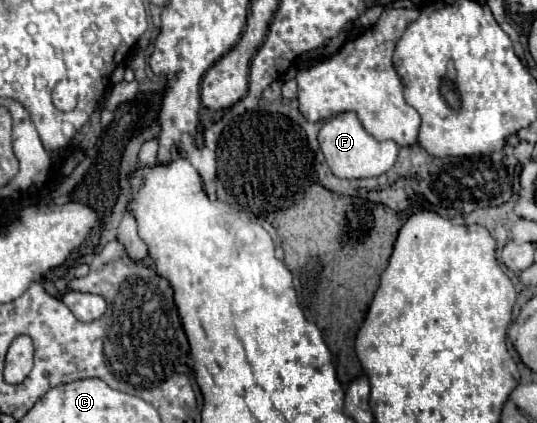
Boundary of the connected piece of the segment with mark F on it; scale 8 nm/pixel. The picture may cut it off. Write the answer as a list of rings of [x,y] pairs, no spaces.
[[[343,112],[335,118],[327,120],[319,130],[319,146],[323,156],[337,178],[373,178],[385,174],[389,168],[395,166],[399,156],[399,146],[389,142],[379,142],[371,134],[365,132],[355,112]]]

